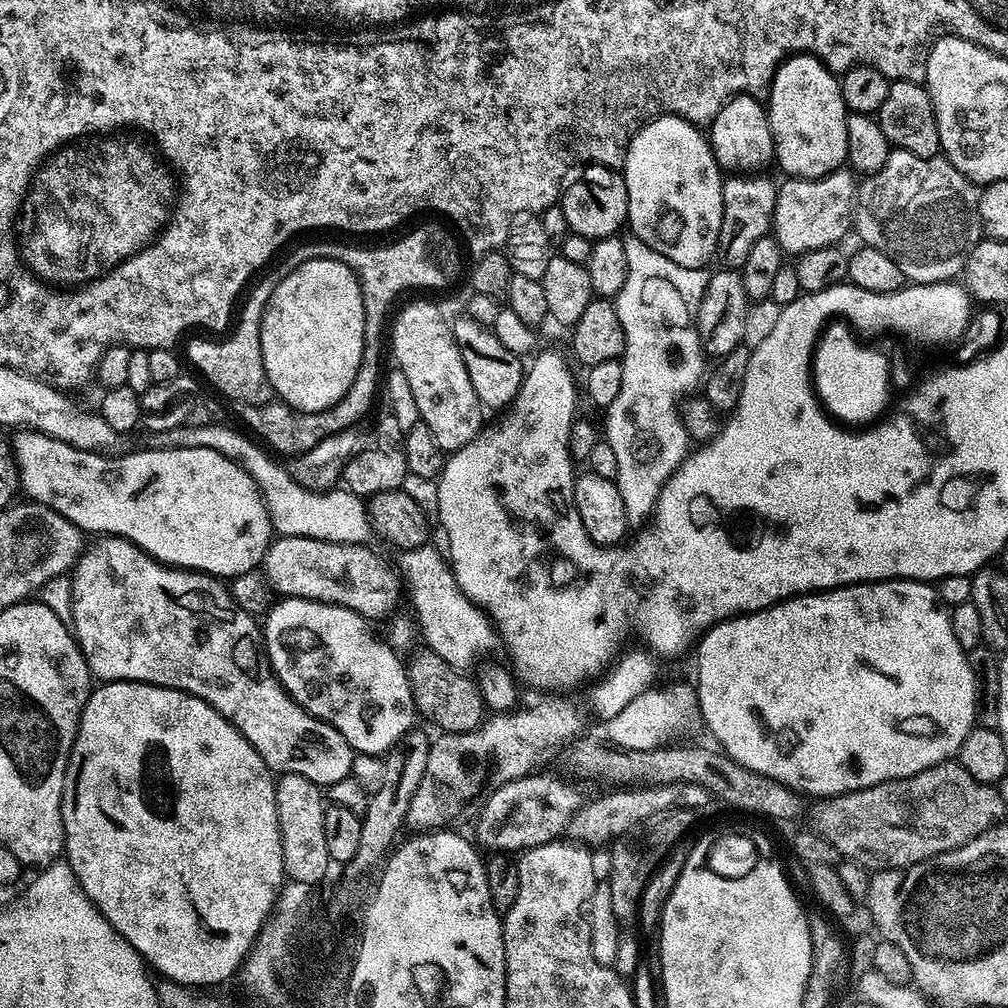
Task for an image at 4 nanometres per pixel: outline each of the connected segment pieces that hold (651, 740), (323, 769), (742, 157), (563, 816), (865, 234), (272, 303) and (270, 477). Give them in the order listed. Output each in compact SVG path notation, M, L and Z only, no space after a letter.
M668 684L665 688L653 686L638 694L622 710L612 712L608 720L607 739L620 748L654 750L687 741L701 727L700 703L695 687L688 684Z
M104 534L93 540L96 541L89 548L87 545L81 551L80 559L76 561L76 567L70 576L70 579L72 579L72 620L70 616L70 627L82 654L86 658L89 673L97 681L134 680L142 684L156 684L160 688L176 688L179 692L188 692L191 696L202 698L211 708L218 710L218 714L225 716L247 738L250 746L254 746L254 750L258 750L258 754L266 762L266 766L272 769L273 773L302 774L302 778L310 778L310 782L321 786L333 784L349 775L354 753L351 746L346 742L346 738L342 738L342 734L338 734L338 730L334 730L334 726L322 722L316 716L311 716L305 708L298 706L298 702L292 700L292 696L281 686L279 678L272 669L271 662L268 661L262 628L257 617L253 613L242 610L242 606L238 606L238 602L232 597L231 591L225 585L223 588L220 585L223 583L217 577L210 576L206 572L193 572L187 568L173 568L167 564L162 564L148 552L142 551L136 544L123 540L121 536Z
M736 96L722 106L711 122L710 147L712 156L728 174L756 174L774 160L772 131L768 125L766 108L757 97Z
M536 775L506 782L506 786L490 794L475 821L474 840L481 849L489 848L487 851L492 854L520 854L529 848L559 841L565 835L572 816L581 806L582 797L571 788L571 783L568 785L554 776Z
M894 150L886 158L886 166L873 176L863 177L855 189L854 232L860 235L859 243L863 247L882 250L882 254L894 258L898 270L902 270L909 281L918 284L948 282L963 273L966 258L982 239L980 192L977 185L967 180L943 155L918 158L909 152Z
M308 260L274 290L260 320L260 343L272 391L300 412L321 412L350 390L364 349L364 307L356 276L337 260Z
M200 424L197 428L188 427L181 426L172 428L168 432L151 433L151 447L213 448L218 450L218 454L230 458L235 464L241 464L259 486L260 495L264 497L264 504L268 507L268 516L272 519L272 527L279 535L305 536L322 542L338 542L339 544L369 543L368 509L361 497L347 490L311 492L298 486L298 482L290 478L287 467L279 459L269 455L251 435L243 436L242 433L235 432L234 429L227 428L224 424Z

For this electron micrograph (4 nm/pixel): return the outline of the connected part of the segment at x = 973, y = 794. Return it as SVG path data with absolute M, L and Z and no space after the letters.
M955 759L943 760L941 764L930 766L918 774L910 774L906 778L887 780L878 786L870 786L857 792L843 792L841 796L820 798L813 804L816 805L808 812L808 820L812 823L809 824L811 831L817 832L822 838L826 838L826 842L830 842L830 846L834 846L834 850L838 850L844 860L853 860L854 863L861 864L862 867L877 872L884 872L888 868L909 868L918 862L928 860L932 856L949 852L955 848L961 848L966 842L970 842L976 836L981 836L993 824L1001 823L1005 819L1004 812L1006 812L1006 806L1000 797L999 787L978 782L971 774L966 774L964 767Z

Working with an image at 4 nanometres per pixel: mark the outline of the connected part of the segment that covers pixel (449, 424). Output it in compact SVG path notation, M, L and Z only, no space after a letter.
M408 304L397 314L392 328L392 352L396 355L395 367L406 374L418 414L422 423L430 426L434 442L446 454L469 444L482 431L486 412L478 394L474 394L474 386L470 386L470 374L466 374L466 362L462 362L452 324L444 321L443 314L432 304Z

